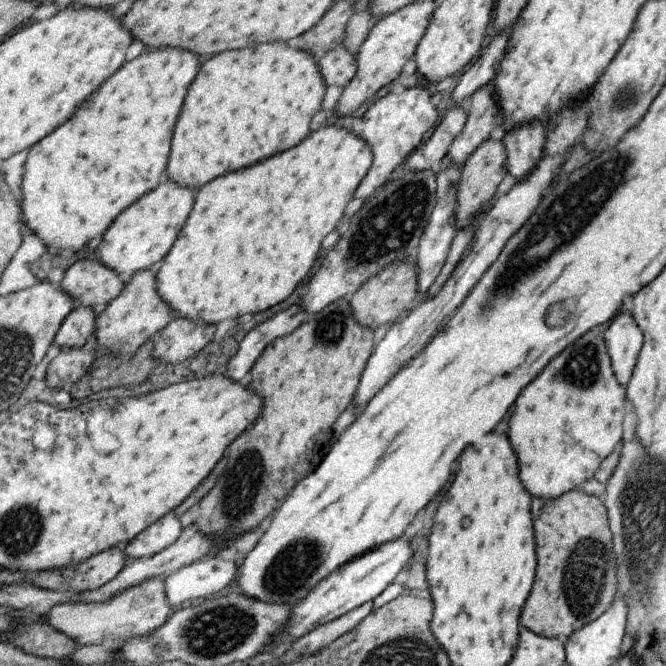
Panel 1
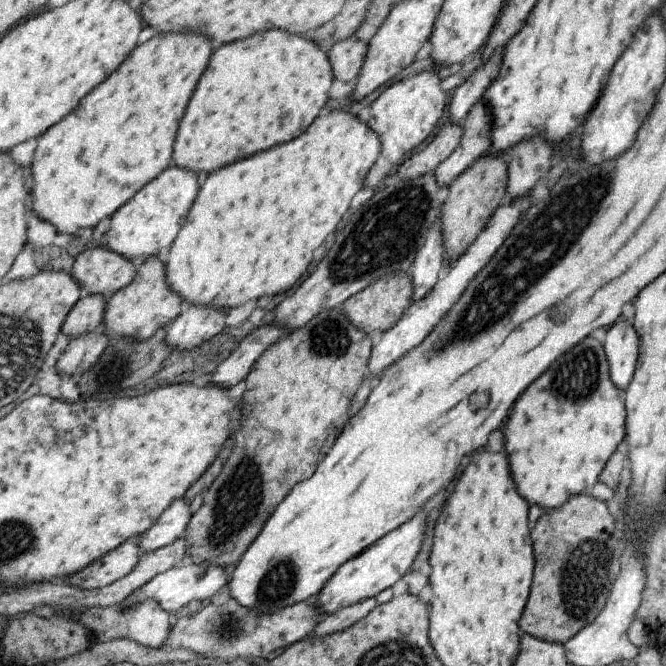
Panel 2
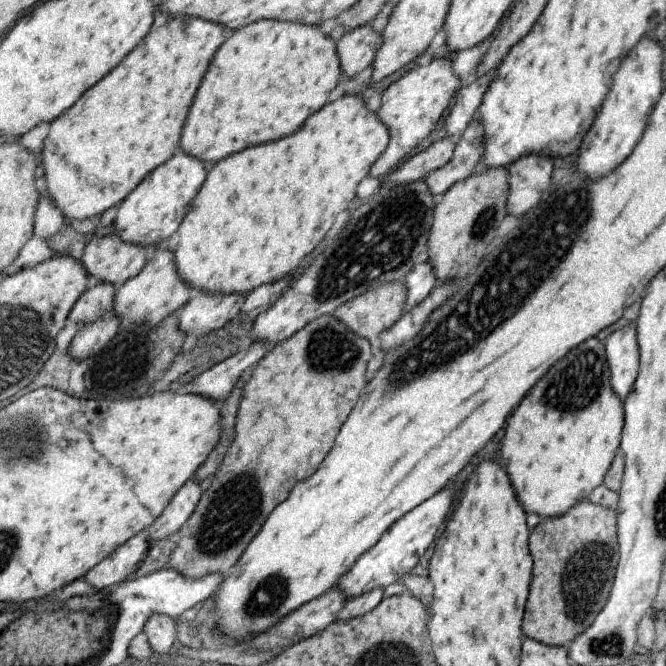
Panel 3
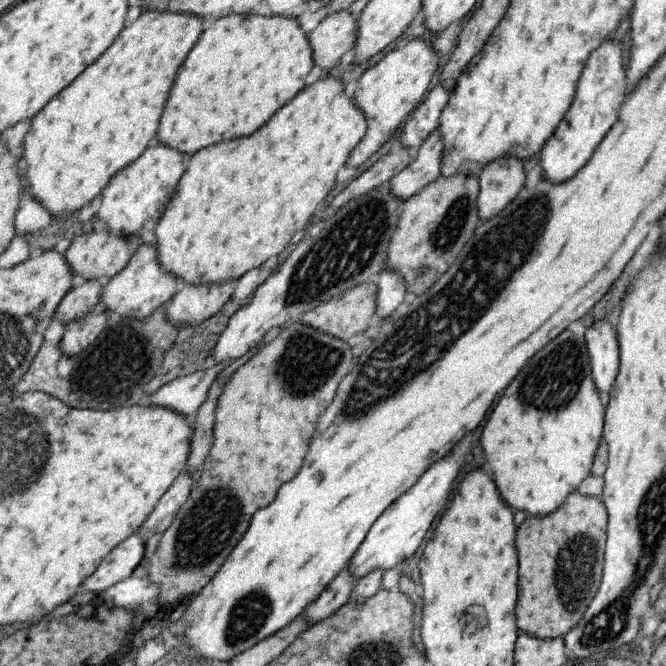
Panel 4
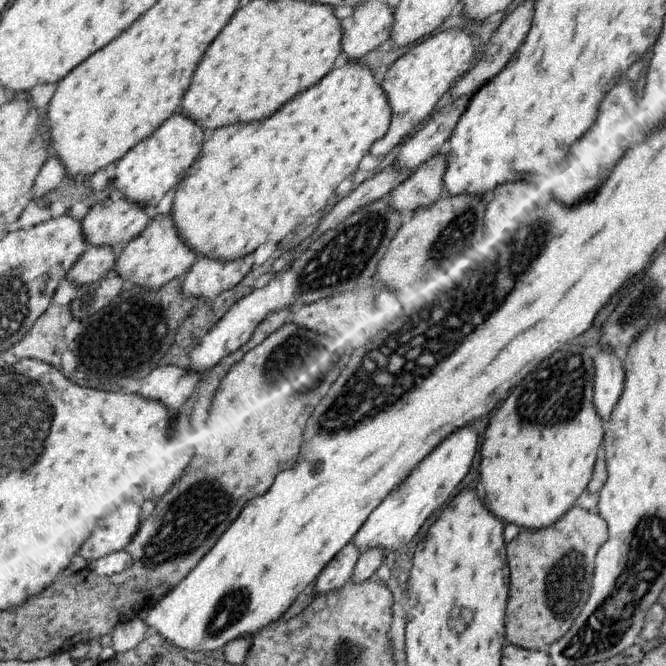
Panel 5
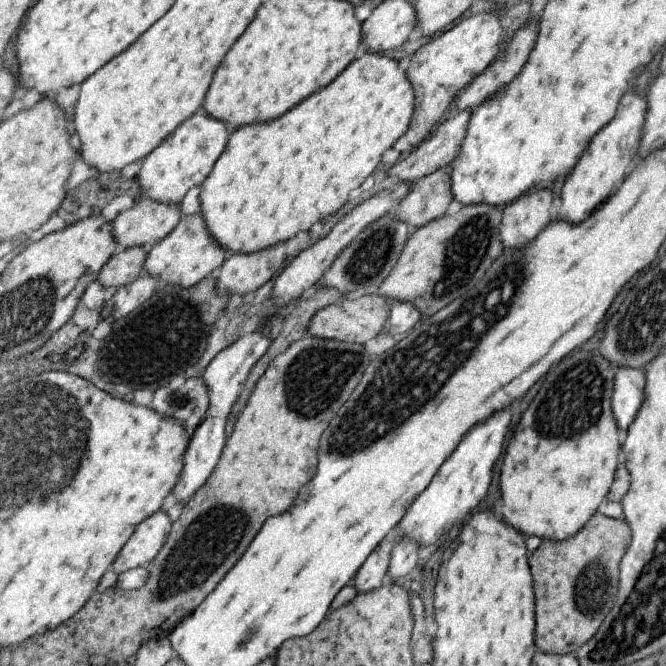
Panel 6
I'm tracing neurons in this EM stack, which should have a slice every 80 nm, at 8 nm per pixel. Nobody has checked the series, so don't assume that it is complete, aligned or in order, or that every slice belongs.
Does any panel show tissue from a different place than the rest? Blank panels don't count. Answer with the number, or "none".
none

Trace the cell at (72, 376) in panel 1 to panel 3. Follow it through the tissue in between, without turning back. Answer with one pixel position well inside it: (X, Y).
(92, 339)

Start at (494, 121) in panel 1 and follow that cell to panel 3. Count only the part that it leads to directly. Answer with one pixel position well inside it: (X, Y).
(468, 151)

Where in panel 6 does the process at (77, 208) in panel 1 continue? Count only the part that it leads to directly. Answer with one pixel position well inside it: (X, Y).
(134, 103)

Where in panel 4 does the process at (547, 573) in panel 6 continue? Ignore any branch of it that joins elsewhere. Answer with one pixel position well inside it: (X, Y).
(560, 556)

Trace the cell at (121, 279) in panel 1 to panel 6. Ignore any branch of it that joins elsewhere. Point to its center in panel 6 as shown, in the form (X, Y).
(146, 224)

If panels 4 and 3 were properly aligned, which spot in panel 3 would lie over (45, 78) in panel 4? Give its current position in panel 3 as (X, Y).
(78, 67)

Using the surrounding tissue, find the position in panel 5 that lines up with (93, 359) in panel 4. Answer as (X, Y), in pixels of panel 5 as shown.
(91, 337)

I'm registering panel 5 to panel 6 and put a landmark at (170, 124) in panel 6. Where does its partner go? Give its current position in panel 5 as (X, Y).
(155, 113)

